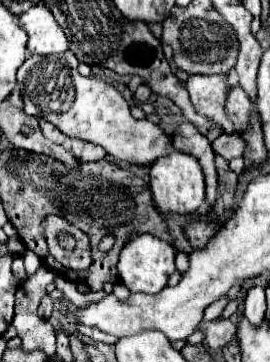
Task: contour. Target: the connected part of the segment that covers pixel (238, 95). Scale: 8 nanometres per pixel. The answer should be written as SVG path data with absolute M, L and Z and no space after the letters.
M239 85L229 91L225 109L227 109L227 117L233 121L235 131L245 133L245 129L249 125L249 113L253 111L253 101Z

